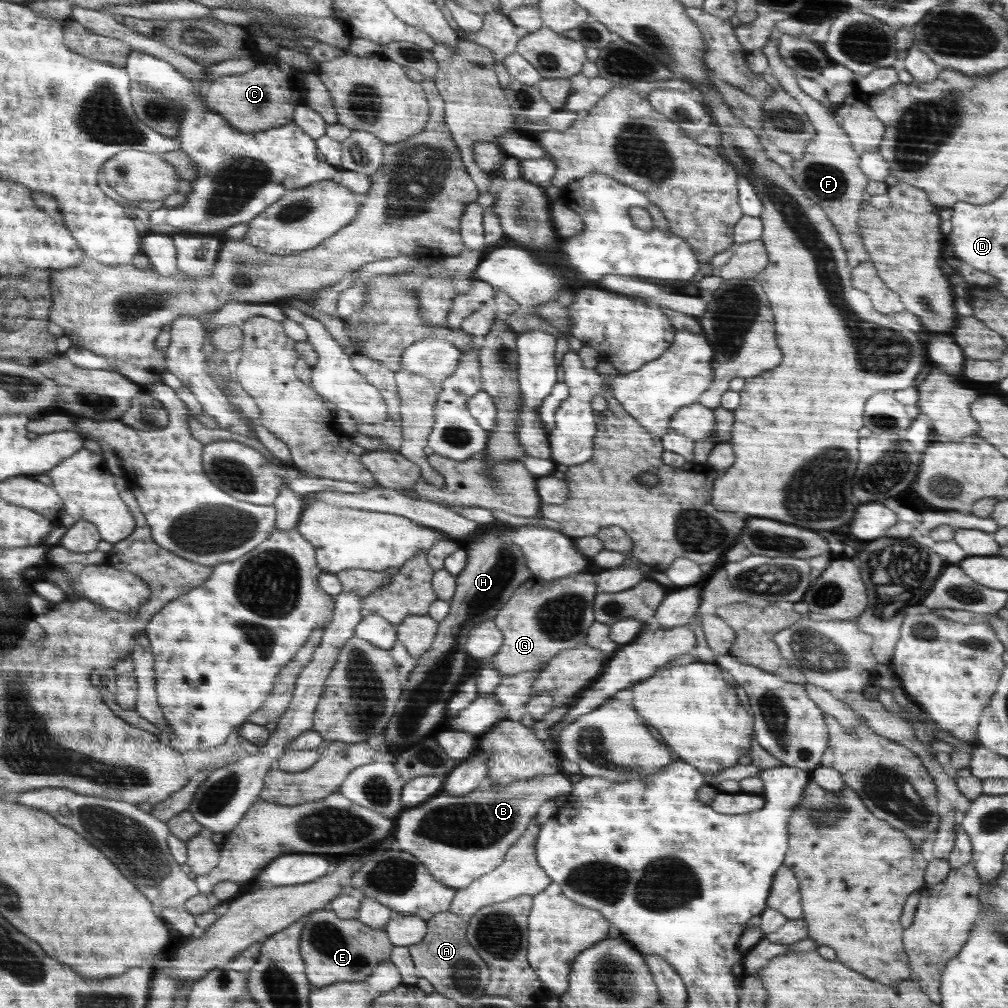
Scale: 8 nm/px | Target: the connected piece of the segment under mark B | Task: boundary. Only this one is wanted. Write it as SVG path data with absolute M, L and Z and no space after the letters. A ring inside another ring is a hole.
M561 773L510 783L508 787L479 786L465 795L441 792L430 800L402 811L397 817L394 839L401 851L413 854L442 884L466 888L479 876L492 872L505 860L509 847L524 834L526 827L549 798L568 795L574 784Z

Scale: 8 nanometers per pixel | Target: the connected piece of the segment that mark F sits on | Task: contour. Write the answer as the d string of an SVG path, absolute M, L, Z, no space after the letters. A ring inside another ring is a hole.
M774 32L770 35L761 52L768 60L773 78L776 78L782 88L799 102L815 129L815 136L808 141L802 158L794 159L790 168L791 175L804 189L805 195L825 209L829 219L833 221L834 228L837 228L837 231L841 233L841 243L845 245L845 251L848 253L849 268L853 270L870 258L860 231L861 205L864 200L864 190L868 190L866 188L868 177L862 172L861 155L853 147L848 134L840 124L832 122L832 120L837 120L833 109L814 97L808 96L798 84L798 75L795 70L782 60L781 54L778 52L779 34L779 32Z

